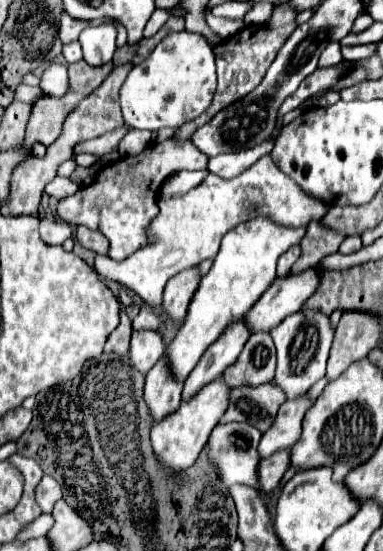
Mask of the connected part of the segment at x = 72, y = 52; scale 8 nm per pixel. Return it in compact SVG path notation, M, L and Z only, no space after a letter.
M70 42L70 44L64 44L62 48L62 54L66 58L66 62L74 62L74 60L80 60L82 58L82 48L80 48L80 42Z

